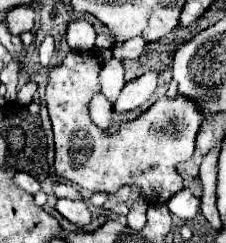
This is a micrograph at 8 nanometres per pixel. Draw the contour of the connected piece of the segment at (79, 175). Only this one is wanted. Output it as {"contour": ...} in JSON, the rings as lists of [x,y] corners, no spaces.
{"contour":[[[71,51],[63,65],[49,73],[45,99],[55,133],[57,175],[93,193],[115,195],[123,187],[135,187],[149,205],[163,205],[183,189],[177,163],[191,159],[197,133],[207,117],[199,117],[195,103],[187,103],[183,95],[163,95],[135,121],[123,123],[115,133],[99,131],[87,113],[91,95],[99,91],[97,81],[91,81],[97,79],[99,71],[101,63],[97,59],[83,59]]]}

